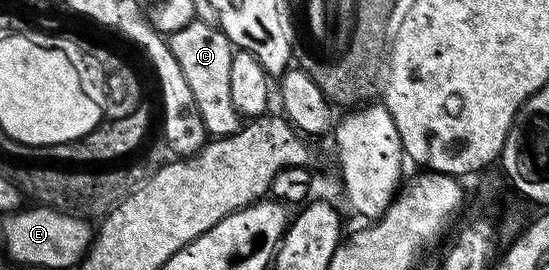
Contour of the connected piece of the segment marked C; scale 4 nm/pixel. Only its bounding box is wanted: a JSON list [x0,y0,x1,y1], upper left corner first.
[170,19,242,138]

